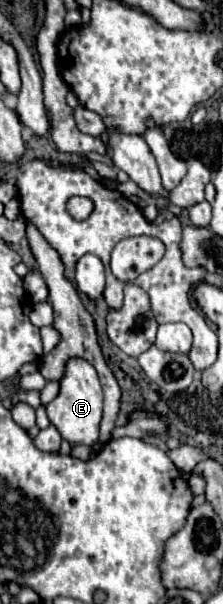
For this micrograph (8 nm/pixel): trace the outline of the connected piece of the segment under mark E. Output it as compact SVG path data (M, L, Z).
M70 359L66 373L60 379L60 393L54 401L46 405L50 423L60 431L60 435L72 445L96 445L100 439L100 421L102 421L102 385L98 381L96 369L82 359Z

